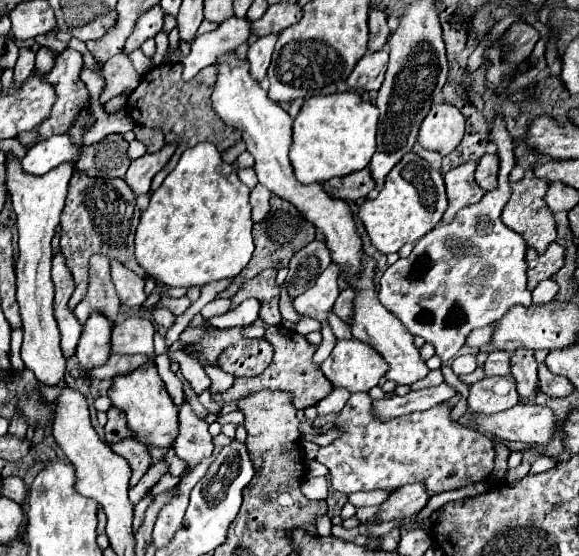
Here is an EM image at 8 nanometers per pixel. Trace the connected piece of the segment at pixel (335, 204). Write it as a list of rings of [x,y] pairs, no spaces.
[[[234,52],[218,58],[218,80],[216,88],[212,92],[212,106],[216,114],[228,124],[242,132],[242,140],[246,142],[248,152],[254,156],[256,164],[254,170],[258,174],[258,182],[266,186],[272,194],[292,202],[298,206],[302,216],[312,222],[324,236],[326,246],[332,252],[332,260],[342,268],[342,278],[346,278],[348,272],[360,270],[360,248],[362,240],[356,234],[356,226],[352,220],[352,212],[346,202],[330,198],[320,184],[300,184],[294,176],[294,168],[288,160],[288,148],[292,138],[292,120],[286,110],[282,110],[276,102],[268,98],[268,90],[258,84],[250,72],[248,62],[238,62]]]

